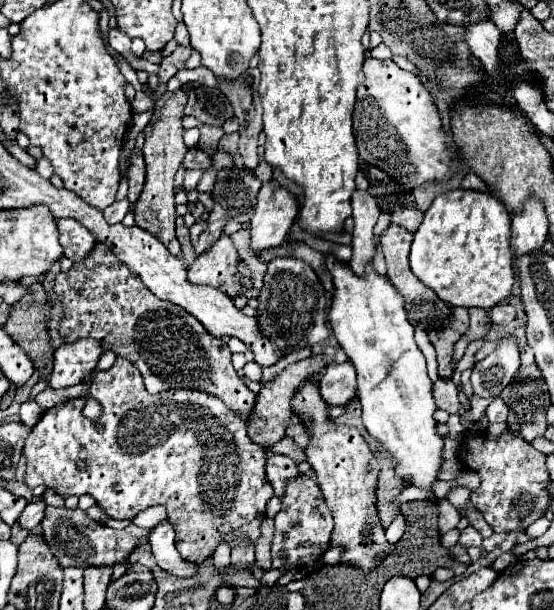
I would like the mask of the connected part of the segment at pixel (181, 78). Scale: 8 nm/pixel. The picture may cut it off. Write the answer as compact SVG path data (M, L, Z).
M199 66L199 68L195 68L195 70L181 70L181 72L177 72L177 74L169 80L169 90L177 90L177 88L181 88L181 86L187 84L187 82L199 82L201 85L219 89L213 72L208 68Z

